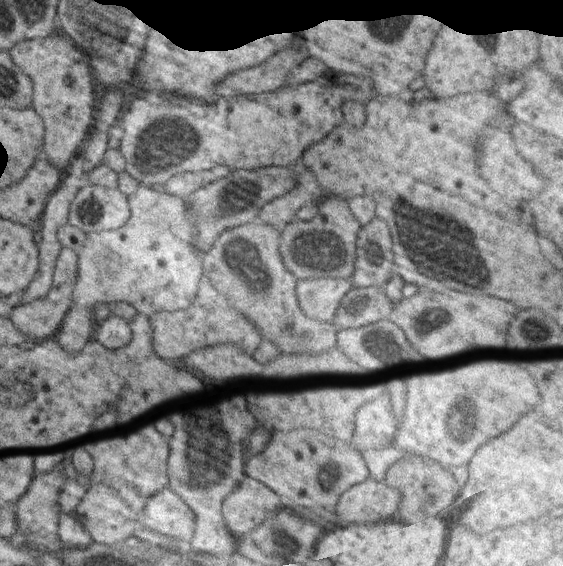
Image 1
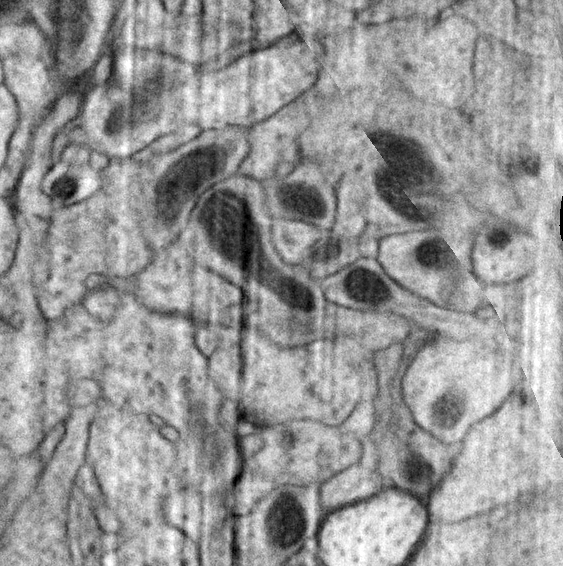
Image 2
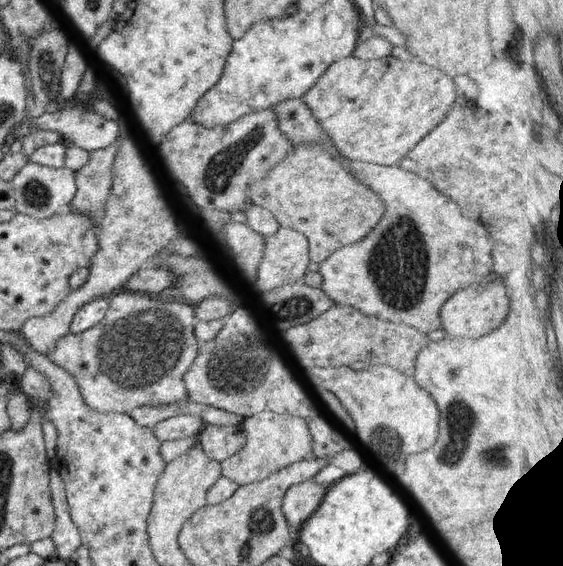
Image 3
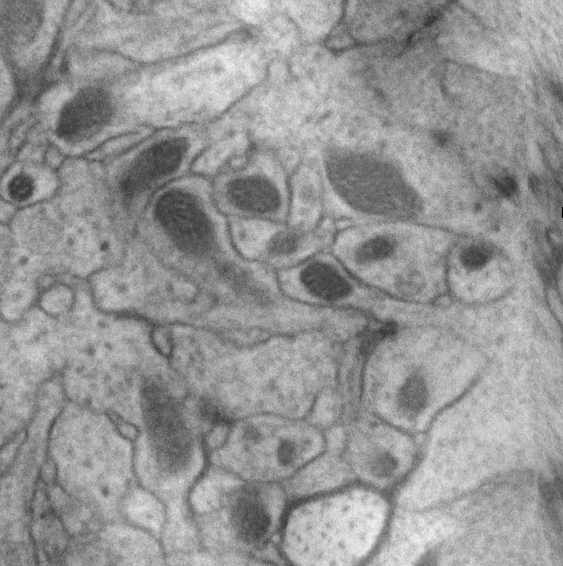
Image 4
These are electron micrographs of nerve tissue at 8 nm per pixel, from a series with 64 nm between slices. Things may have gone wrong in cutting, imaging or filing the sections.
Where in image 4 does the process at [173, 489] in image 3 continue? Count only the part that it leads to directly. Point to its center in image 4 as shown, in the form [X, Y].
[140, 508]

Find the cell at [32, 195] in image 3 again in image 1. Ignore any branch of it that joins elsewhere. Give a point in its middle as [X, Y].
[98, 209]

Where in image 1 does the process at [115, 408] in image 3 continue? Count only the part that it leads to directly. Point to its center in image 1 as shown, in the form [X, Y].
[36, 406]

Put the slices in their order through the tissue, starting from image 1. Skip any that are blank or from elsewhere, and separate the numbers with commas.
1, 4, 2, 3

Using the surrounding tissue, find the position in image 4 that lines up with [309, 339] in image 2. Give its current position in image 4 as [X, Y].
[267, 335]

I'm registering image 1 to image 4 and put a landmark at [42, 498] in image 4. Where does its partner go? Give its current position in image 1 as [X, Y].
[77, 501]

